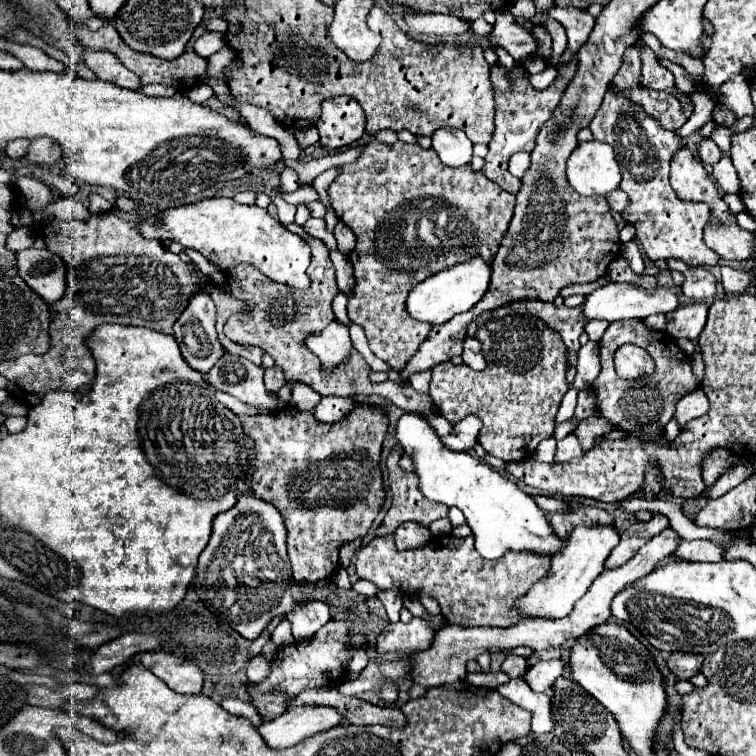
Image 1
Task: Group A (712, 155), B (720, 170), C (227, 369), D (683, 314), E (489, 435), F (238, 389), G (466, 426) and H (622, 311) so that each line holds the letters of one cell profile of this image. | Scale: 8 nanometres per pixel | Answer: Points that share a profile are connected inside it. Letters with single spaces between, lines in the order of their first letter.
A
B
C F
D
E
G
H

